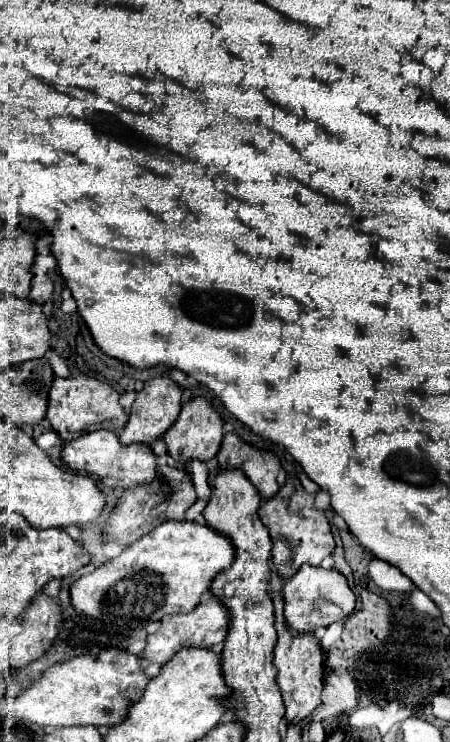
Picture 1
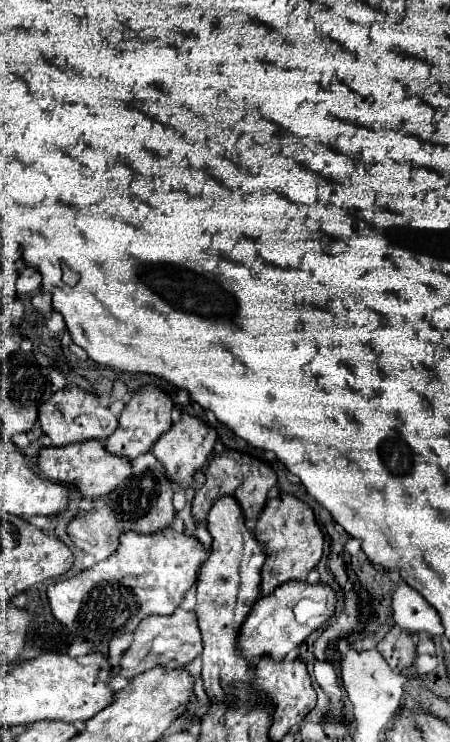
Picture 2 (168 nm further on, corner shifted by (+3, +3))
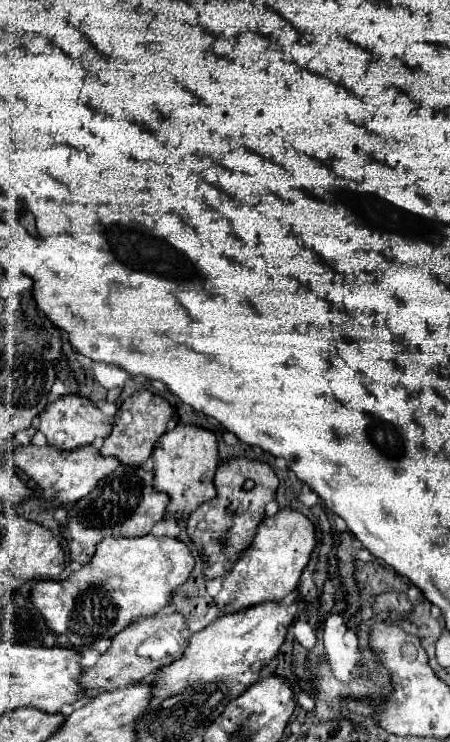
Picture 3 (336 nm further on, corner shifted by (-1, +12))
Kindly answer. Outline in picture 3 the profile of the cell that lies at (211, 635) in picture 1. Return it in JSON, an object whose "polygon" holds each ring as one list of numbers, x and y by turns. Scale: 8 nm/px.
{"polygon":[[182,614,148,616,148,618,140,618,128,624,118,636,112,638,112,646,100,656,96,666,86,668,86,672,82,674,80,678,82,696,80,698,90,698,100,692,124,688,156,672,156,668,160,668,162,664,174,662,186,650,186,636,184,636,186,630,188,630,188,624]]}

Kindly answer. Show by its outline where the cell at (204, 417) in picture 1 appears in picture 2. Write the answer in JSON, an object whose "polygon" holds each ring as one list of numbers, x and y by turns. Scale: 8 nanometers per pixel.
{"polygon":[[182,417,178,423,172,425,170,431,166,431,152,447,152,453,156,455,156,459,164,465,166,473,180,485,180,487,194,487,194,473,198,469,202,469,208,461,208,457,214,451,218,433,214,427,202,423,198,417]]}

